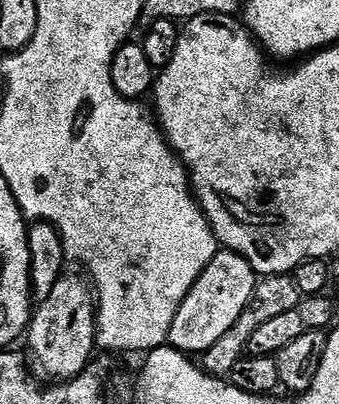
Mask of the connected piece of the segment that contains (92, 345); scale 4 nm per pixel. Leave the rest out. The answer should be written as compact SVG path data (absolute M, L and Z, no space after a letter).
M66 279L57 293L36 309L27 329L27 340L37 351L37 360L49 376L64 382L86 371L97 344L99 348L99 312L93 309L93 296L81 280Z

